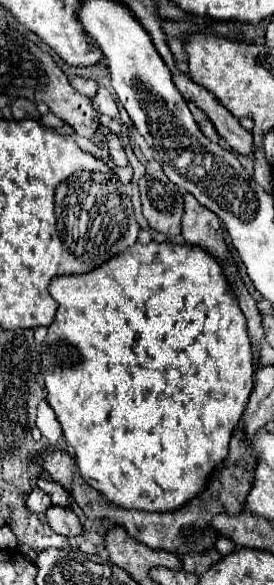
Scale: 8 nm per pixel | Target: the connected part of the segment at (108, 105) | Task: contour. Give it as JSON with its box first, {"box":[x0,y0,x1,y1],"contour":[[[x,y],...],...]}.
{"box":[91,87,117,119],"contour":[[[99,87],[97,95],[95,95],[91,101],[93,101],[95,111],[99,111],[99,113],[103,113],[103,115],[109,115],[109,117],[113,117],[113,119],[117,117],[117,105],[115,105],[111,93],[109,93],[105,87]]]}

